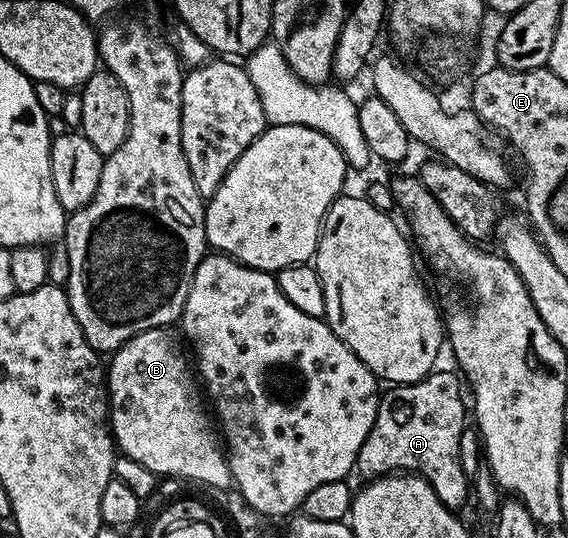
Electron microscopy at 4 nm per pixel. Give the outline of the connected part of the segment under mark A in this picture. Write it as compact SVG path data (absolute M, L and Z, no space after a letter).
M439 370L426 375L420 382L396 384L381 393L376 419L358 452L354 470L364 480L387 476L393 472L419 474L432 485L438 500L442 500L448 510L460 512L468 498L470 502L470 476L460 463L460 437L466 425L464 398L460 395L461 379L456 379L448 370Z

